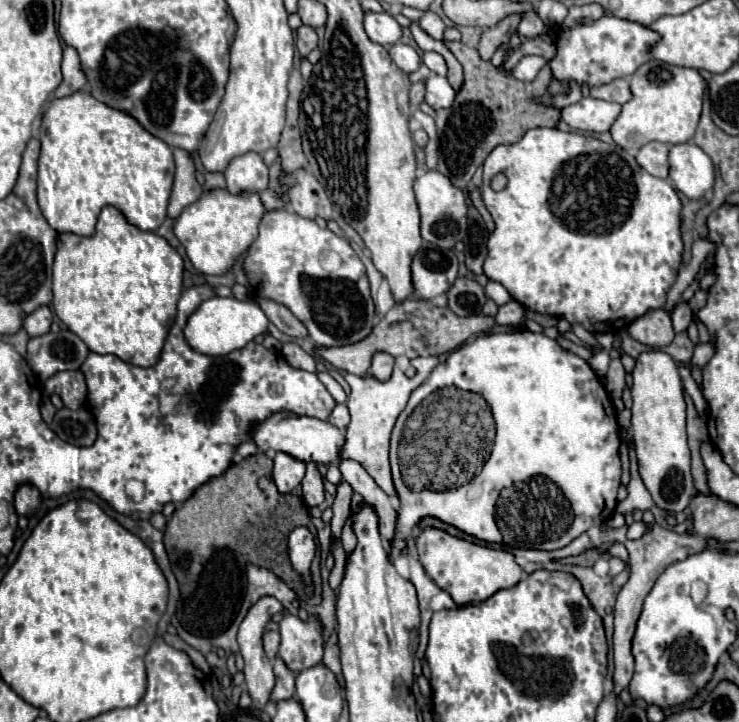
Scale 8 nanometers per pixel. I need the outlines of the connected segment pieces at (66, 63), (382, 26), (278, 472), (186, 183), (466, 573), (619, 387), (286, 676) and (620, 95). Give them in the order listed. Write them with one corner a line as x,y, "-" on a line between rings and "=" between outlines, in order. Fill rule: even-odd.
65,46
65,50
63,50
61,72
63,72
63,82
53,92
55,98
63,98
63,96
71,96
73,92
87,90
87,78
85,78
83,70
81,70
81,62
79,62
77,50
71,48
71,46
=
387,12
365,14
365,32
373,42
377,42
381,46
391,46
391,44
399,42
401,36
403,36
401,26
=
277,452
275,454
275,468
273,468
273,480
277,484
277,490
281,494
289,494
293,492
305,474
305,464
291,458
289,454
=
175,148
173,156
175,156
177,170
175,170
175,184
173,184
169,206
167,206
167,216
175,220
189,204
201,198
203,190
195,178
195,164
189,158
189,154
185,150
=
425,528
417,538
417,554
425,572
433,578
433,582
445,590
455,604
477,604
493,596
497,590
515,586
523,570
515,562
513,554
507,550
495,550
489,546
481,546
475,542
467,542
455,536
449,536
437,528
=
621,358
611,360
609,372
605,376
605,388
613,398
621,398
621,392
625,388
625,370
623,370
623,364
621,364
=
281,658
275,660
275,686
271,692
269,702
289,700
295,694
295,674
283,664
=
625,78
621,80
613,80
609,84
601,84
601,86
593,86
589,88
589,94
593,98
601,98
601,100
609,100
609,102
617,102
617,104
625,104
631,98
631,90
629,90
629,82

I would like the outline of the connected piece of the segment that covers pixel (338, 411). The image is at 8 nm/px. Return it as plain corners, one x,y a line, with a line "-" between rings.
337,404
337,406
335,406
335,410
333,410
333,412
331,412
331,416
329,416
329,422
331,422
333,426
341,428
341,430
345,430
345,428
347,428
349,420
351,420
351,416
349,416
349,410
347,410
347,406
345,406
345,404

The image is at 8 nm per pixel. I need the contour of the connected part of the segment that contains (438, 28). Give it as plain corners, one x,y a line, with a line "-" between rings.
427,10
425,16
421,16
421,18
417,20
417,24
419,24
431,38
435,38
435,40
443,40
445,24
443,24
443,20
441,20
437,14
433,14
431,10

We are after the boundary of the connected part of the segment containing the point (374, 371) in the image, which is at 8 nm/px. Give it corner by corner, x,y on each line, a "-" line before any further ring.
383,352
375,354
373,364
371,364
371,376
385,382
385,380
389,380
391,372
393,372
393,356
383,354

